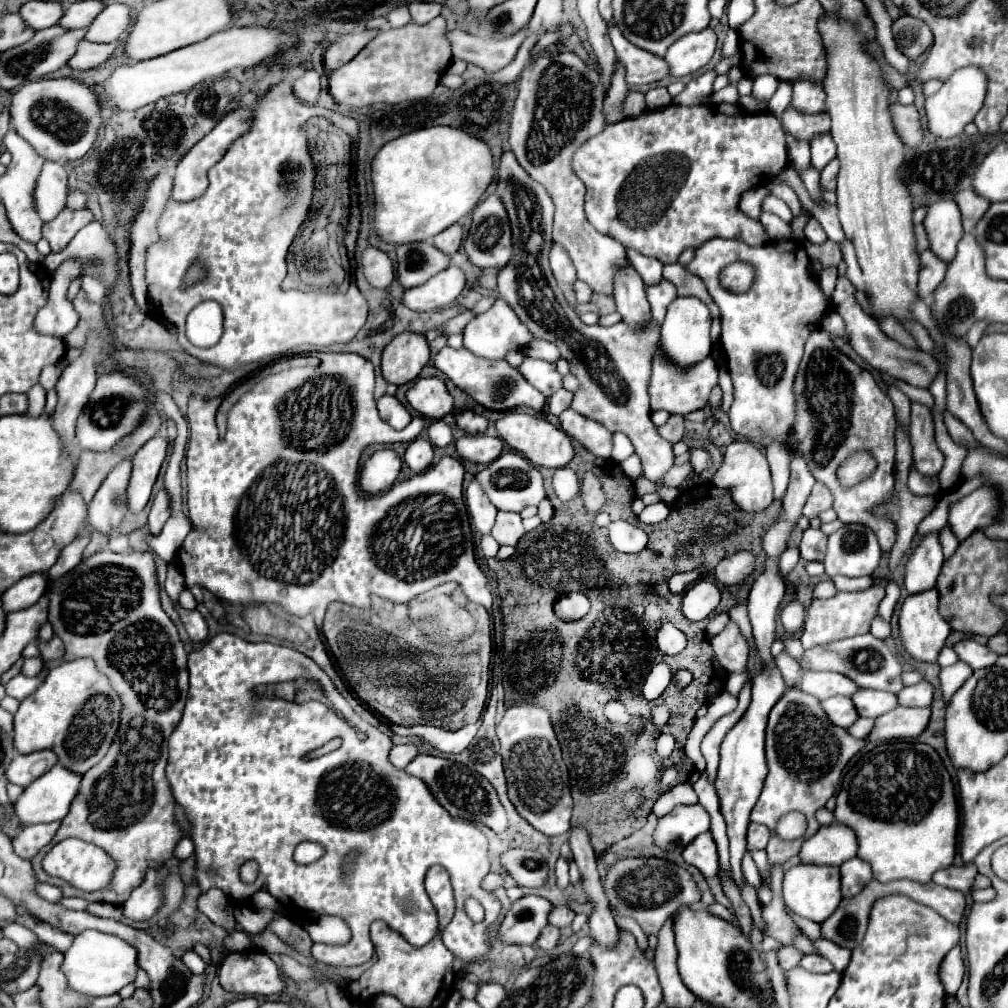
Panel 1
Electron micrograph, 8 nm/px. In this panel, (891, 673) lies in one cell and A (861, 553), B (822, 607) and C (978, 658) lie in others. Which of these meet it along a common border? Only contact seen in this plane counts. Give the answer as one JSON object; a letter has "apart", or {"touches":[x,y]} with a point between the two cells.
{"A":"apart","B":{"touches":[837,641]},"C":"apart"}

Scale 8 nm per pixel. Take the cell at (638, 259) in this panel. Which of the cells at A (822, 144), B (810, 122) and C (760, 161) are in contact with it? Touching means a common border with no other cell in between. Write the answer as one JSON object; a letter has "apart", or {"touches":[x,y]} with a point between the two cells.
{"A":"apart","B":"apart","C":{"touches":[645,254]}}

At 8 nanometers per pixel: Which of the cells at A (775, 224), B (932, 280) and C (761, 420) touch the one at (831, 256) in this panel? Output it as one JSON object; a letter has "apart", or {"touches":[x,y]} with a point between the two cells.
{"A":"apart","B":"apart","C":{"touches":[806,251]}}

